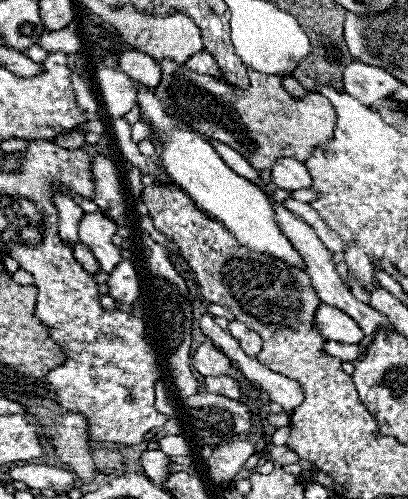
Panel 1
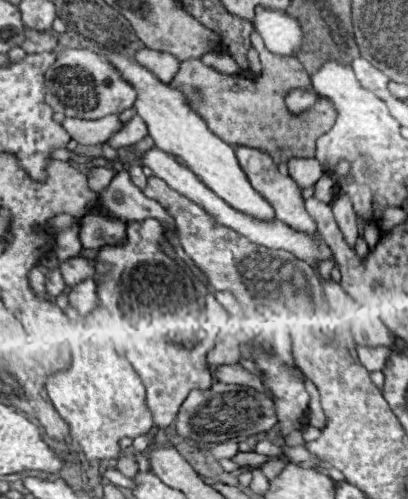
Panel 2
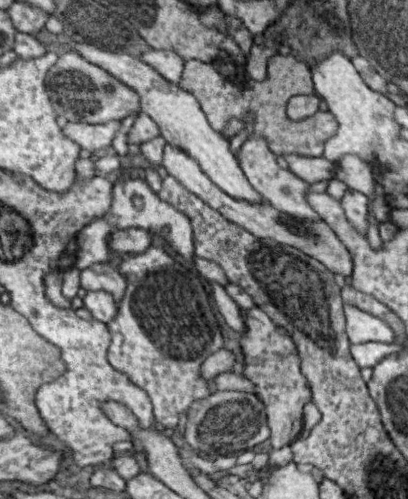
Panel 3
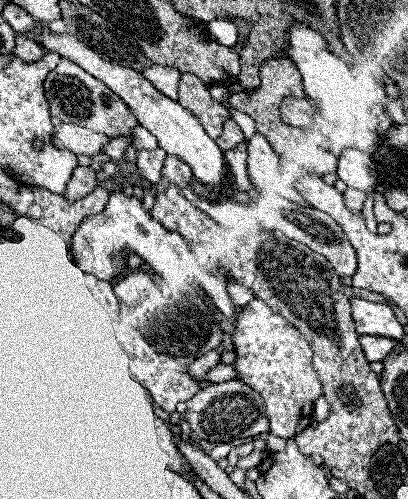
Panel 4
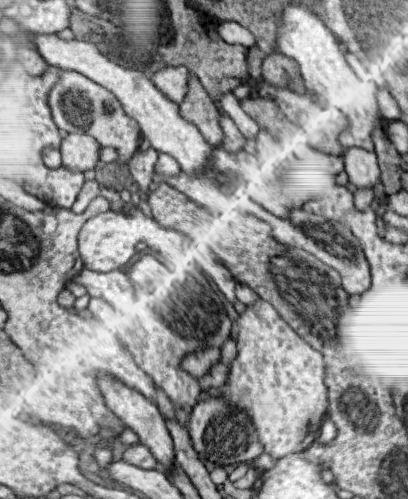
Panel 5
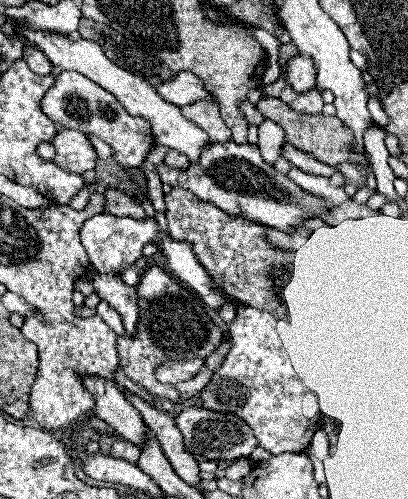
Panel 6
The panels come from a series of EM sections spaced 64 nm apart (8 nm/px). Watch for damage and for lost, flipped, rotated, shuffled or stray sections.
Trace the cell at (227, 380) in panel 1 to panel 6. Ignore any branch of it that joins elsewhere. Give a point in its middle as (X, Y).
(189, 389)

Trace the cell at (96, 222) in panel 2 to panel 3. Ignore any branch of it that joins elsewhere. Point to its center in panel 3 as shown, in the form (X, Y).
(125, 241)

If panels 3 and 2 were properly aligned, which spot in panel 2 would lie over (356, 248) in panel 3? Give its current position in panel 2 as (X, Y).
(342, 250)

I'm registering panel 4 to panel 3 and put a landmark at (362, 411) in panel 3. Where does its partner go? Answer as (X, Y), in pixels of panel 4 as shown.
(370, 402)

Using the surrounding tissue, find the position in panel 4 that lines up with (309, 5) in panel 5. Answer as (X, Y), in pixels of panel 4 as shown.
(309, 12)

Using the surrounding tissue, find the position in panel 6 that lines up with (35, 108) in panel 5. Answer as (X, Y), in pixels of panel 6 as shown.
(34, 103)

